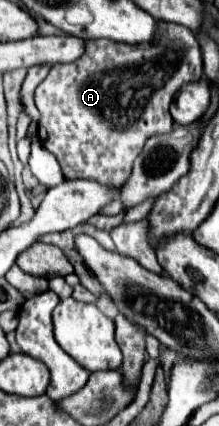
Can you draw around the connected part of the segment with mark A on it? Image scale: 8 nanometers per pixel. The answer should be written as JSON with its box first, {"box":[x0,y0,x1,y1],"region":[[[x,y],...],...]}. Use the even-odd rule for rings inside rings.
{"box":[36,21,202,187],"region":[[[158,21],[158,41],[138,45],[86,41],[82,59],[56,63],[36,87],[40,143],[56,155],[66,179],[98,179],[120,187],[146,139],[172,131],[170,103],[178,89],[200,77],[202,51],[196,35],[178,23]]]}

